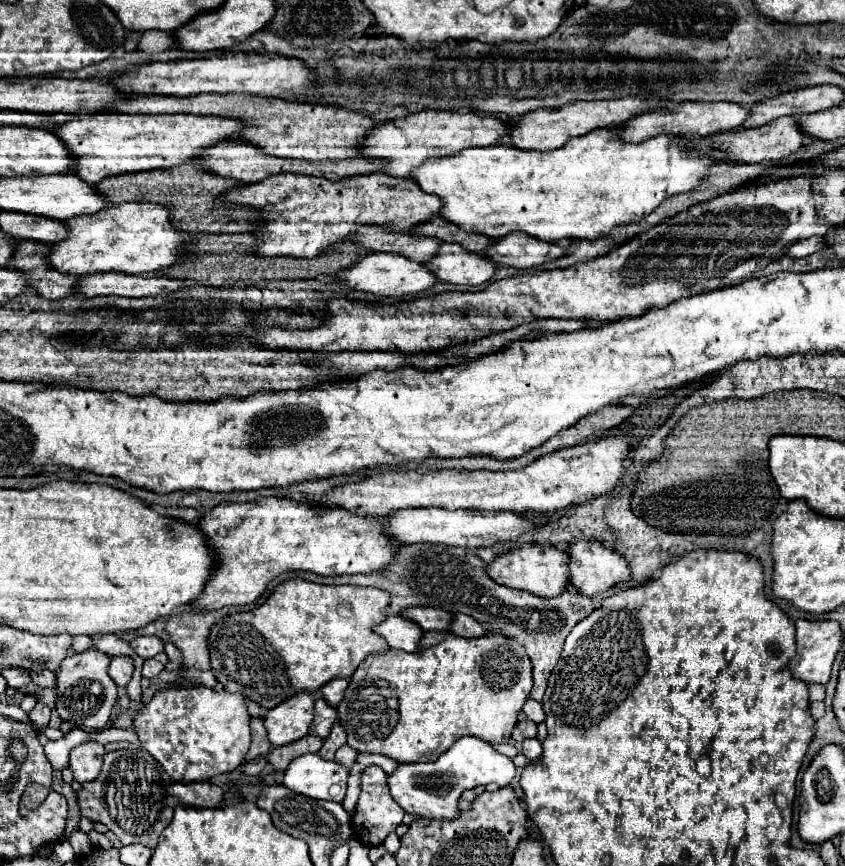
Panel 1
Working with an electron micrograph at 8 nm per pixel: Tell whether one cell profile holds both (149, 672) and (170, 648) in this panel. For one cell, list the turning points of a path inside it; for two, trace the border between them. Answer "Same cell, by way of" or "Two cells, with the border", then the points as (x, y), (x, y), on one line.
Two cells, with the border (165, 651), (167, 653), (167, 656), (169, 657), (166, 669)

